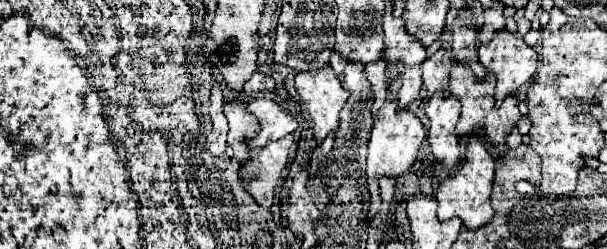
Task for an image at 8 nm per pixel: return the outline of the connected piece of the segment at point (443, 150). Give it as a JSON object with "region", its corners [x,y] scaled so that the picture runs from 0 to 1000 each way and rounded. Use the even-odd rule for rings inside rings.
{"region":[[[715,373],[715,390],[705,398],[702,414],[702,462],[708,478],[708,518],[705,518],[705,574],[712,590],[712,614],[718,631],[718,647],[735,671],[735,679],[748,679],[758,655],[758,582],[755,582],[755,542],[751,542],[751,494],[758,470],[758,414],[751,390],[738,382],[731,390],[728,373]]]}

